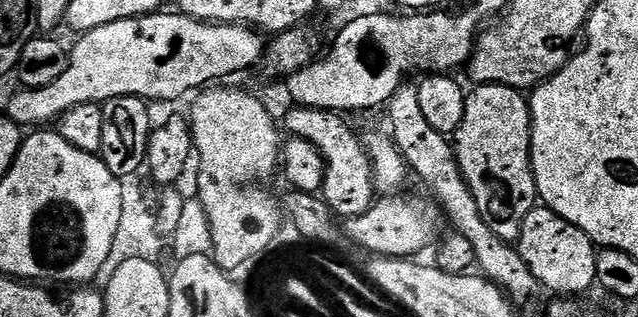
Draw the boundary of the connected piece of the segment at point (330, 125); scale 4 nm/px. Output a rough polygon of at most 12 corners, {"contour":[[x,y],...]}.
{"contour":[[293,107],[292,136],[325,160],[320,196],[341,219],[378,196],[366,142],[342,114]]}

